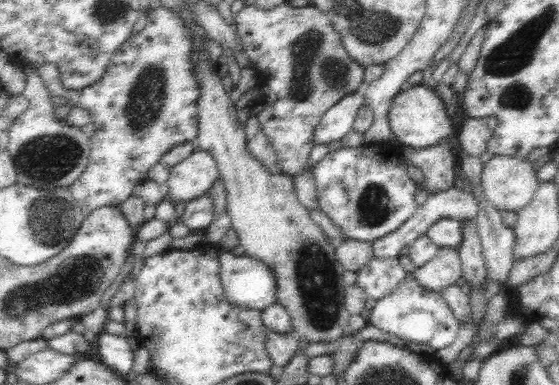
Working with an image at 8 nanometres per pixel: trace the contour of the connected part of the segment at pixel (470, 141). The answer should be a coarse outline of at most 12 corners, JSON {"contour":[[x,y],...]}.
{"contour":[[492,116],[472,117],[458,132],[462,155],[480,158],[497,127]]}

